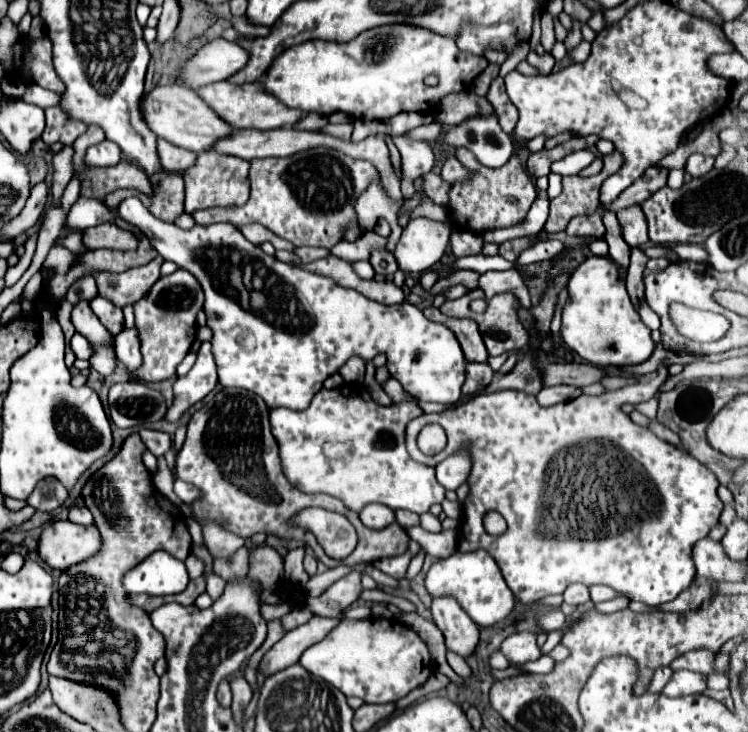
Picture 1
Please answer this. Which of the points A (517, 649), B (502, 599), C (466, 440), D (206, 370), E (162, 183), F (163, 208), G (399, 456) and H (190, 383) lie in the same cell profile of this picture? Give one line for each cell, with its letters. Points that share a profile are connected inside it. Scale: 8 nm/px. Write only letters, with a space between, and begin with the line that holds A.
A
B
C
D H
E F
G

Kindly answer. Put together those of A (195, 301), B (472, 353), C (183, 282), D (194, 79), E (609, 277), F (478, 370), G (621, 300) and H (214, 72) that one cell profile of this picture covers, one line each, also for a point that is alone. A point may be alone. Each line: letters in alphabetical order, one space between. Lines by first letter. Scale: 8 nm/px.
A C
B
D H
E G
F

